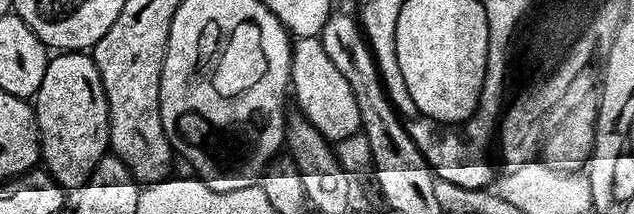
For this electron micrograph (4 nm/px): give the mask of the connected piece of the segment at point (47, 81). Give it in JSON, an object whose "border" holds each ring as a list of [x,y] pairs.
{"border":[[[60,52],[49,57],[48,67],[42,76],[42,84],[34,96],[36,126],[40,130],[40,157],[43,169],[50,177],[63,186],[65,191],[75,192],[90,180],[98,160],[109,153],[108,141],[108,101],[102,88],[102,76],[96,62],[88,52]]]}

